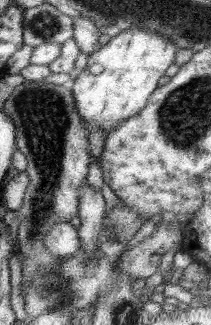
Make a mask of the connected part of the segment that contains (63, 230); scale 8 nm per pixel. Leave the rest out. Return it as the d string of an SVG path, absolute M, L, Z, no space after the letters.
M58 222L50 228L48 236L44 236L44 246L56 258L70 258L80 248L80 238L77 228L70 222Z

